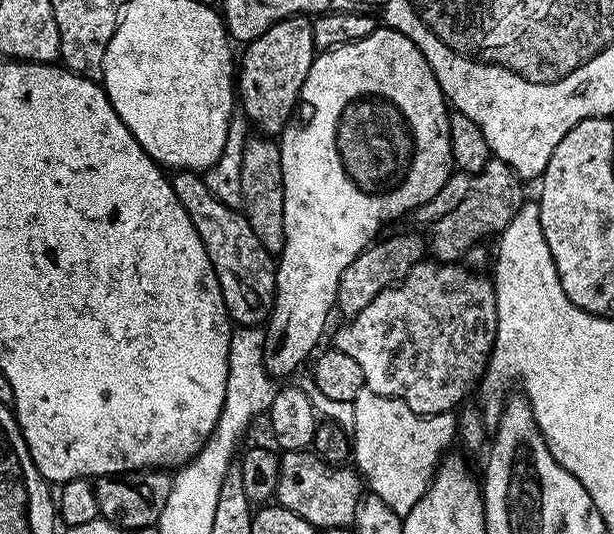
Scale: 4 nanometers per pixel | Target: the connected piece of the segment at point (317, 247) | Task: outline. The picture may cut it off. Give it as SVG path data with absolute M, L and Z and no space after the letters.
M376 27L373 35L357 43L330 49L328 53L319 53L316 56L314 63L309 67L309 75L305 75L305 83L299 92L299 103L291 114L291 120L283 128L278 142L285 191L285 207L283 208L285 243L283 252L278 254L275 267L275 302L263 329L263 362L265 371L272 379L289 376L307 356L310 358L320 348L319 336L327 325L327 316L335 309L335 296L337 287L341 283L341 271L345 271L345 267L349 267L349 263L353 263L353 259L357 259L357 255L361 255L361 251L380 236L379 228L386 221L391 221L394 217L403 217L406 213L407 216L414 214L416 209L420 209L429 199L433 199L433 195L437 195L441 187L445 187L445 183L453 172L449 102L443 96L435 73L429 67L425 55L421 55L419 48L405 35L386 27Z

